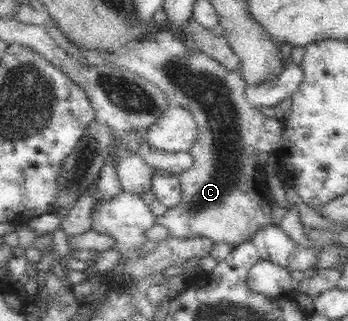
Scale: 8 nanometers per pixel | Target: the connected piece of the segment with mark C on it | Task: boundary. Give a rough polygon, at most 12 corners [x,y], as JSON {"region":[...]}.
{"region":[[158,30],[122,67],[187,109],[199,134],[180,201],[155,219],[234,248],[273,223],[264,178],[282,121],[182,34]]}

